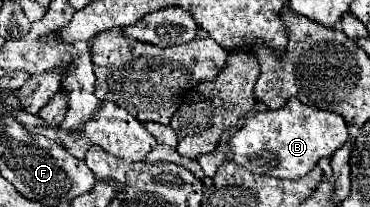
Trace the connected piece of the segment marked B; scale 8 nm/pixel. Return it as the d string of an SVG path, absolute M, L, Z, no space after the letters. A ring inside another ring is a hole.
M291 98L291 102L279 110L265 110L247 118L245 126L229 140L229 148L233 152L233 160L253 174L301 178L313 170L321 158L331 158L347 138L347 122L339 114L311 108L301 104L297 98Z

